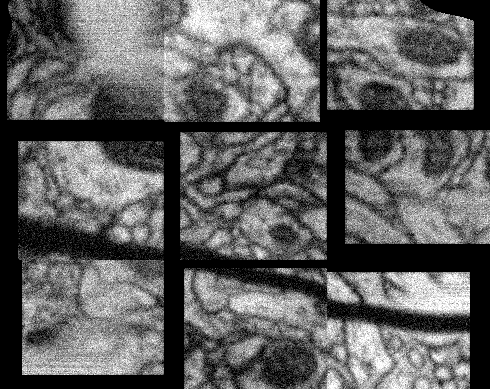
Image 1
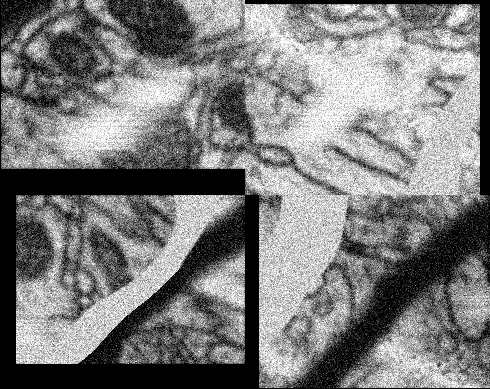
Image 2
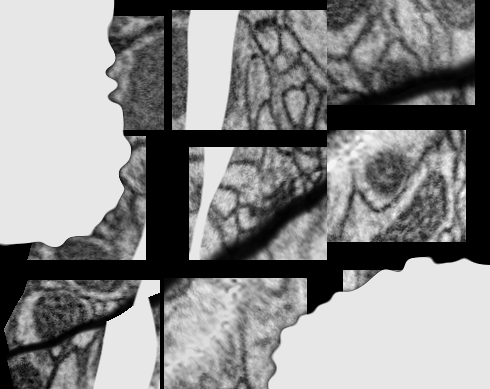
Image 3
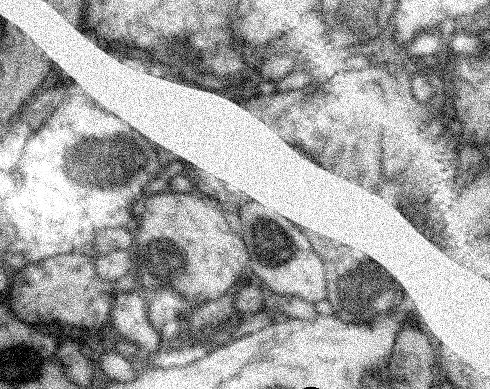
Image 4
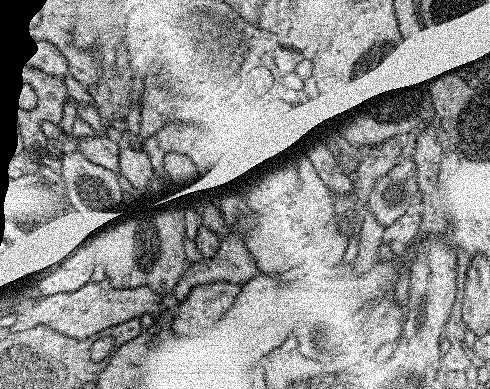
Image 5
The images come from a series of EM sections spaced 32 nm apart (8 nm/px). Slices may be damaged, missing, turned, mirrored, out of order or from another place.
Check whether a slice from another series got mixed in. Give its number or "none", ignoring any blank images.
4

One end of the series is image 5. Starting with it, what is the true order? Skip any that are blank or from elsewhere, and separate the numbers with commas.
5, 3, 1, 2

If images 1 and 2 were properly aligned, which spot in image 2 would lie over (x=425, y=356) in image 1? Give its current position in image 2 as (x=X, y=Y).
(x=253, y=64)

